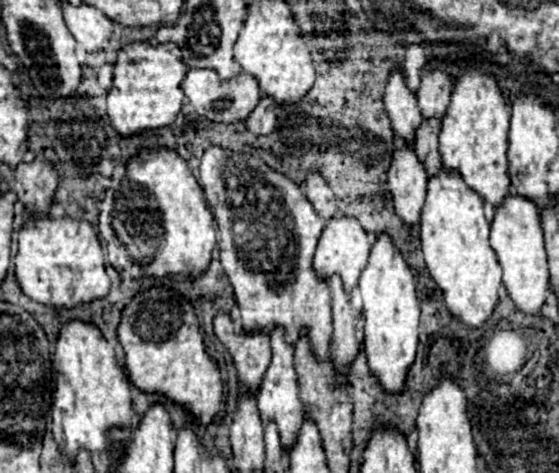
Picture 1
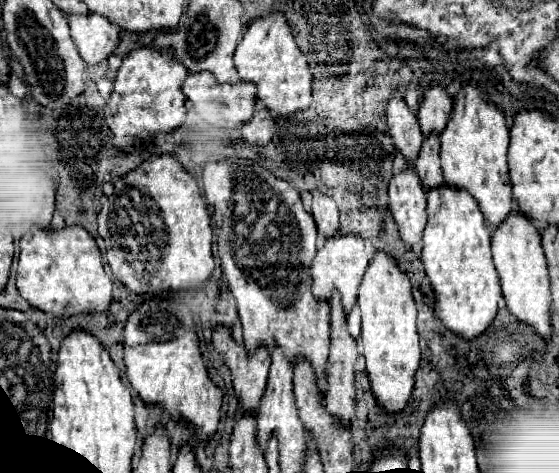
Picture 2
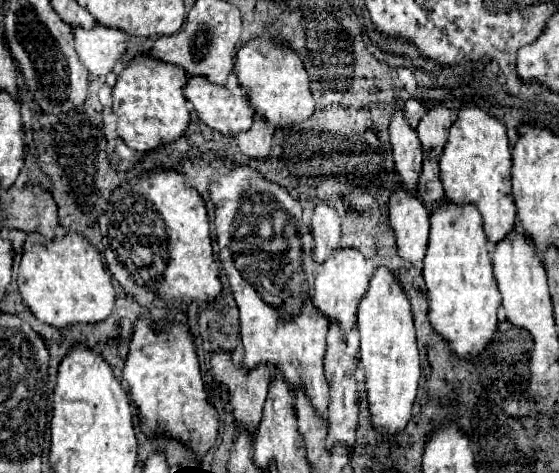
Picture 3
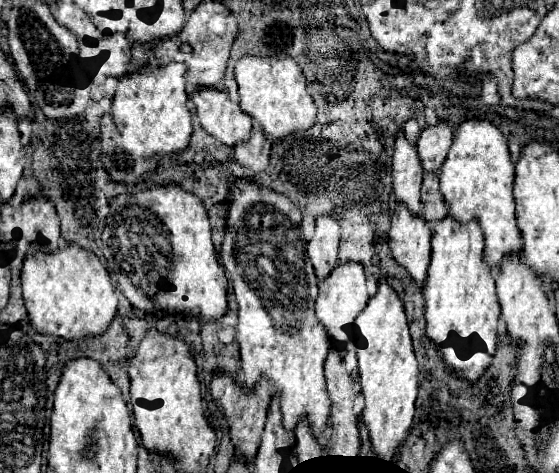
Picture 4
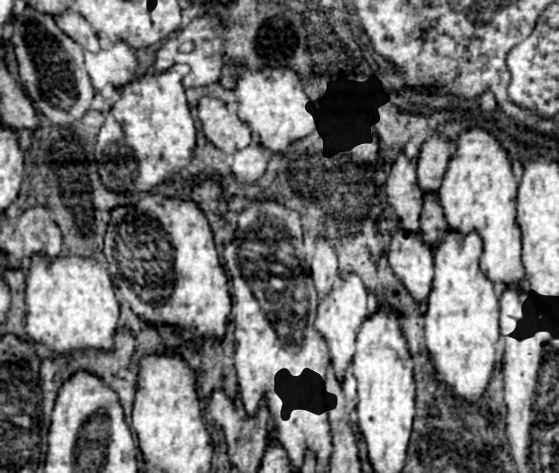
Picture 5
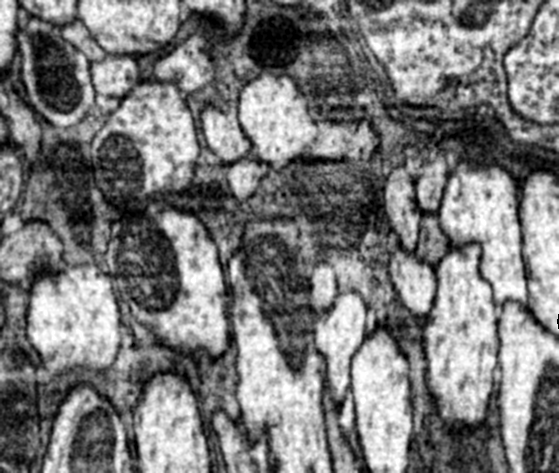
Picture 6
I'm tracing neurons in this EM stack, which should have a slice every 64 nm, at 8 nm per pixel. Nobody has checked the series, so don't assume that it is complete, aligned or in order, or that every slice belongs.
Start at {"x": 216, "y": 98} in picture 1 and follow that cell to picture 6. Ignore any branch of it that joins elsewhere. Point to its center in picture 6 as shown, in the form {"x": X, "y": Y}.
{"x": 225, "y": 139}

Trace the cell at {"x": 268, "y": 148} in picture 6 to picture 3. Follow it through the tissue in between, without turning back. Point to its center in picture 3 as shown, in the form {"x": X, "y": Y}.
{"x": 279, "y": 86}

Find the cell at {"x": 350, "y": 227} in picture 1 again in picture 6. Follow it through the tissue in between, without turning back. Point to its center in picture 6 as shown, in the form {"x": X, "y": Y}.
{"x": 341, "y": 330}

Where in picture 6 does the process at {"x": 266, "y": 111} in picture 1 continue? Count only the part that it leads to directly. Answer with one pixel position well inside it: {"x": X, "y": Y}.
{"x": 244, "y": 178}

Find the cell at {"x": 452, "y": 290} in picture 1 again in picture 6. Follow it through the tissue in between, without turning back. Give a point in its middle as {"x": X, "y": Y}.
{"x": 461, "y": 335}

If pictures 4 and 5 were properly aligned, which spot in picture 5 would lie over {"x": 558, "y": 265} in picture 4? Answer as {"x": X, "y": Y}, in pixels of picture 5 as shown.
{"x": 558, "y": 265}

